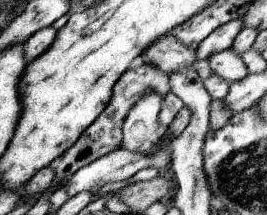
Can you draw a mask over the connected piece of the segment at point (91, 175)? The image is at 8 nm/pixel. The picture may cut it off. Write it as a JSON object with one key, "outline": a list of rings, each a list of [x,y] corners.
{"outline":[[[160,144],[152,154],[132,154],[132,152],[128,152],[128,150],[119,148],[118,150],[114,150],[85,166],[78,168],[64,184],[58,184],[58,187],[62,188],[68,198],[70,198],[76,196],[76,194],[79,194],[80,192],[88,192],[90,188],[98,189],[110,182],[126,180],[144,168],[152,167],[157,171],[160,170],[160,168],[164,168],[164,166],[170,162],[170,152],[170,146],[164,144]]]}

